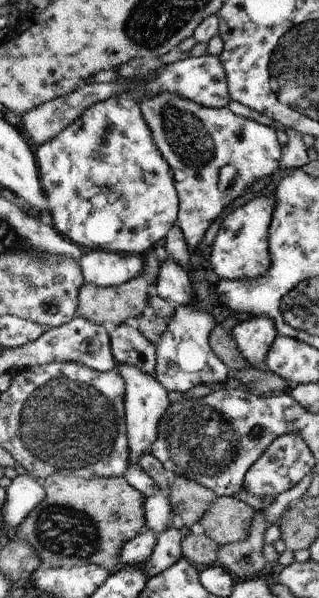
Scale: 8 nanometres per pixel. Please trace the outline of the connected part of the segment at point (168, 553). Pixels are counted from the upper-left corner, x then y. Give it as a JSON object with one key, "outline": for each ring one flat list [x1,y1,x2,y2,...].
{"outline":[[172,522,168,530,164,530,158,537,158,544,154,546,154,552,150,559,143,564,143,569,148,572,148,578,153,578,164,572,183,558,182,536,178,522]]}

